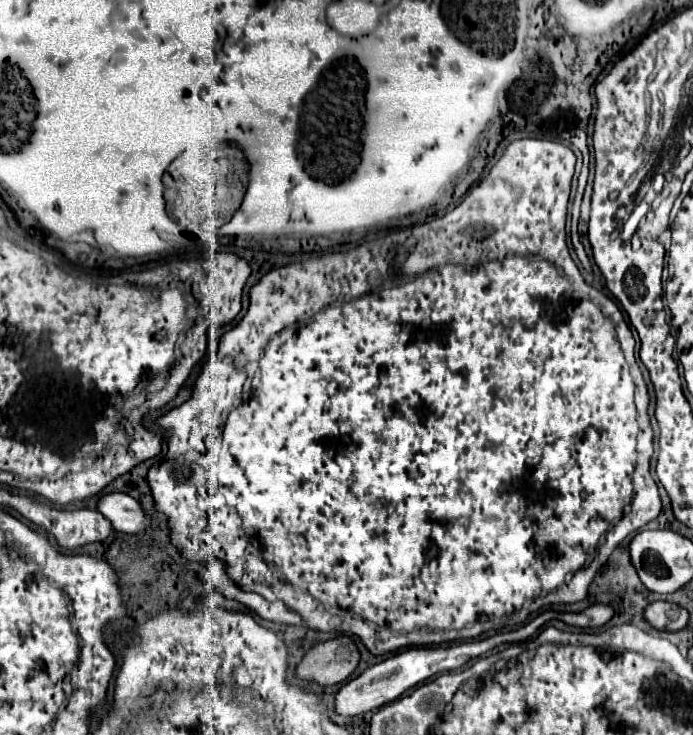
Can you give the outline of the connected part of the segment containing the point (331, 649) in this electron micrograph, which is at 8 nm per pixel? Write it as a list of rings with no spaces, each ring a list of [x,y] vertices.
[[[334,638],[308,650],[296,668],[296,676],[320,686],[344,682],[358,666],[358,650],[350,638]]]

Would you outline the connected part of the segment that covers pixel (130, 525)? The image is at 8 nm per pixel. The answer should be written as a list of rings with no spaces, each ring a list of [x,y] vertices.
[[[122,492],[106,494],[98,500],[96,508],[110,520],[112,528],[118,532],[136,534],[150,528],[150,520],[144,516],[140,502],[128,494],[122,494]]]

